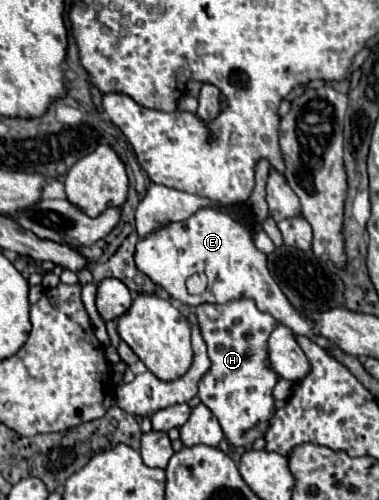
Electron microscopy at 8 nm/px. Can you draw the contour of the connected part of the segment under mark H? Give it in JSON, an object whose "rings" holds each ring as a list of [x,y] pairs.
{"rings":[[[245,298],[245,300],[231,300],[225,304],[209,304],[203,302],[195,306],[195,316],[199,322],[201,336],[207,344],[207,356],[211,360],[211,368],[205,376],[199,380],[199,398],[201,402],[217,416],[225,438],[243,448],[251,448],[253,442],[269,430],[269,420],[275,414],[275,398],[273,398],[273,388],[279,382],[279,374],[271,368],[269,362],[269,346],[267,340],[275,326],[279,326],[279,320],[275,320],[269,312],[263,312],[257,308],[255,300]]]}

